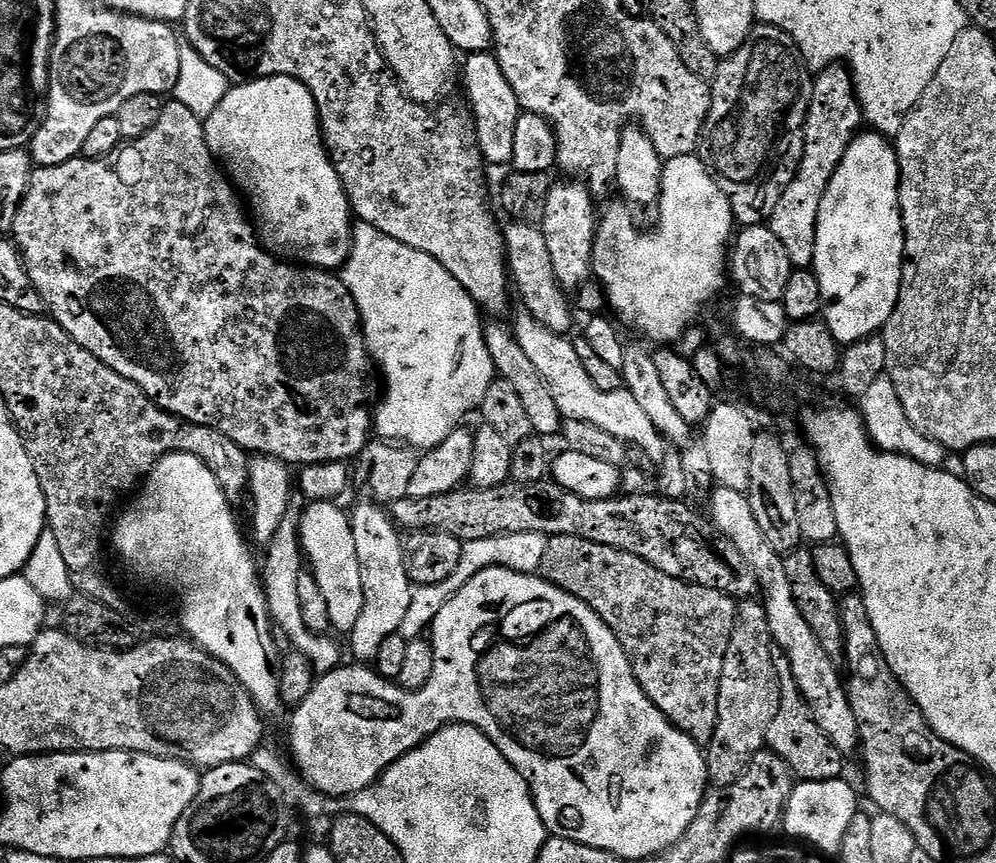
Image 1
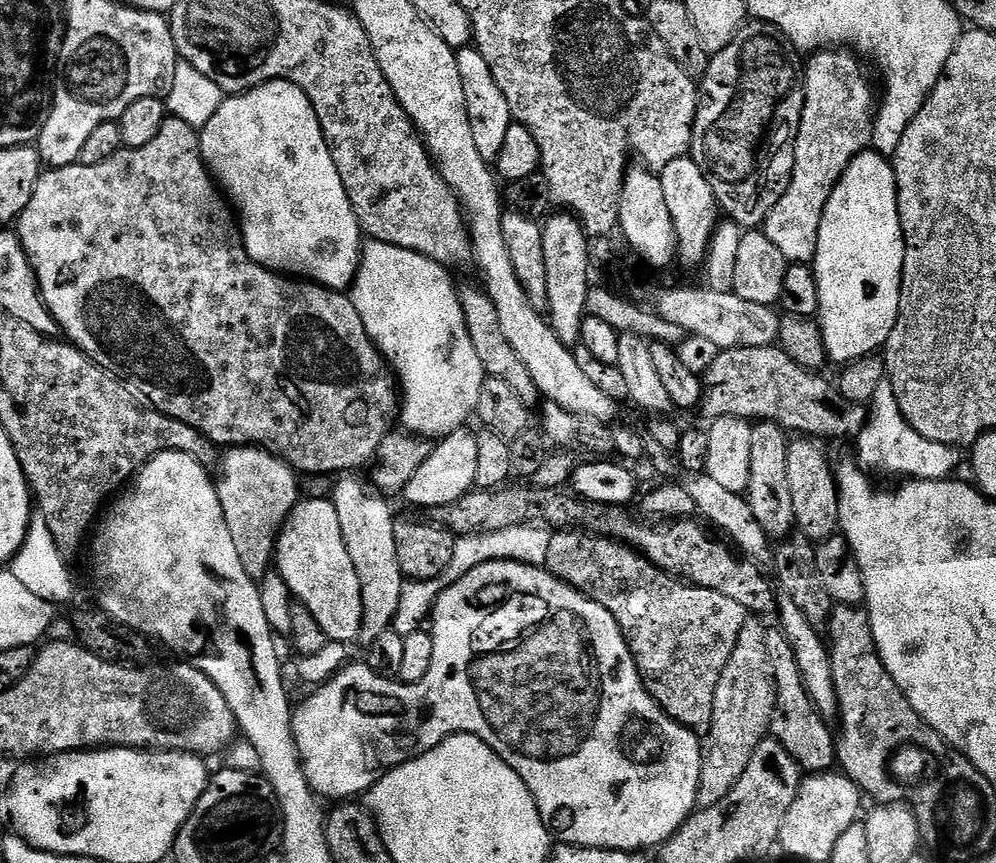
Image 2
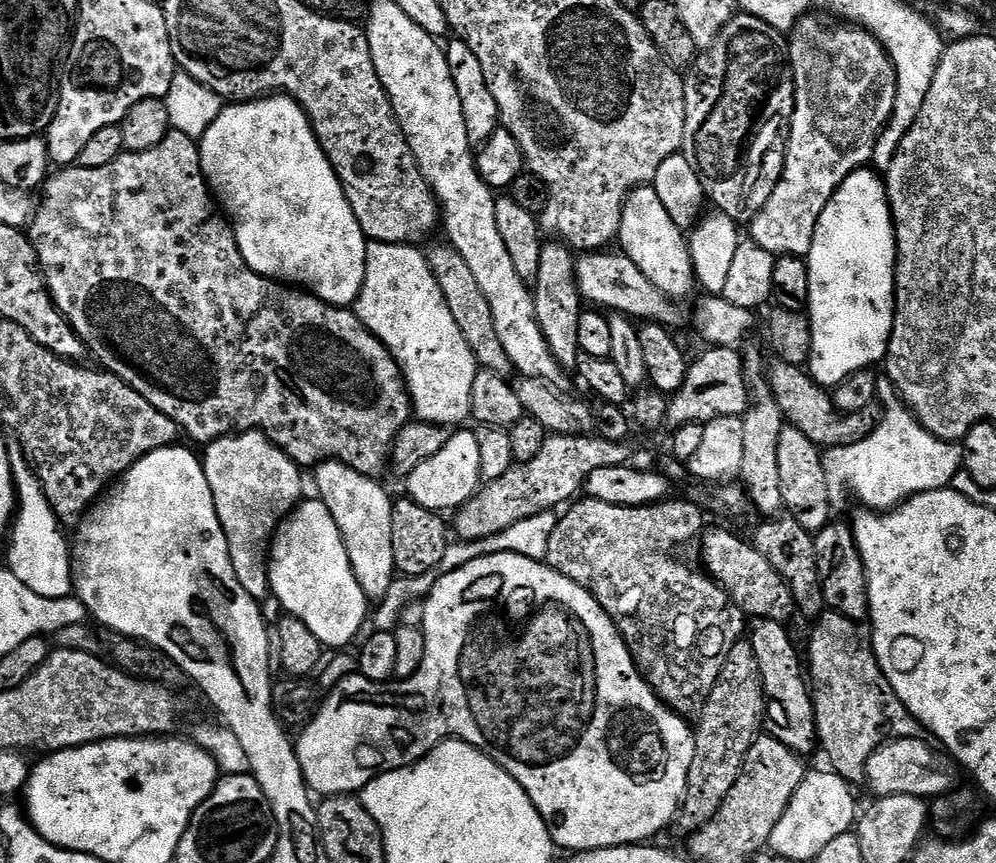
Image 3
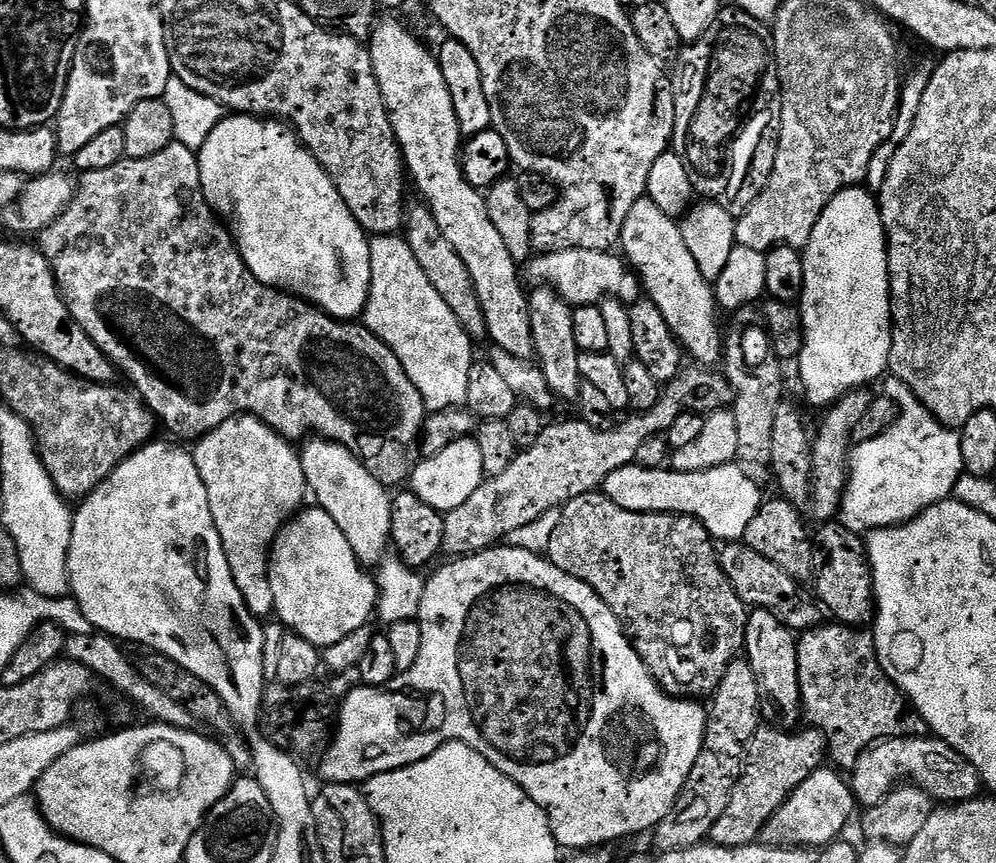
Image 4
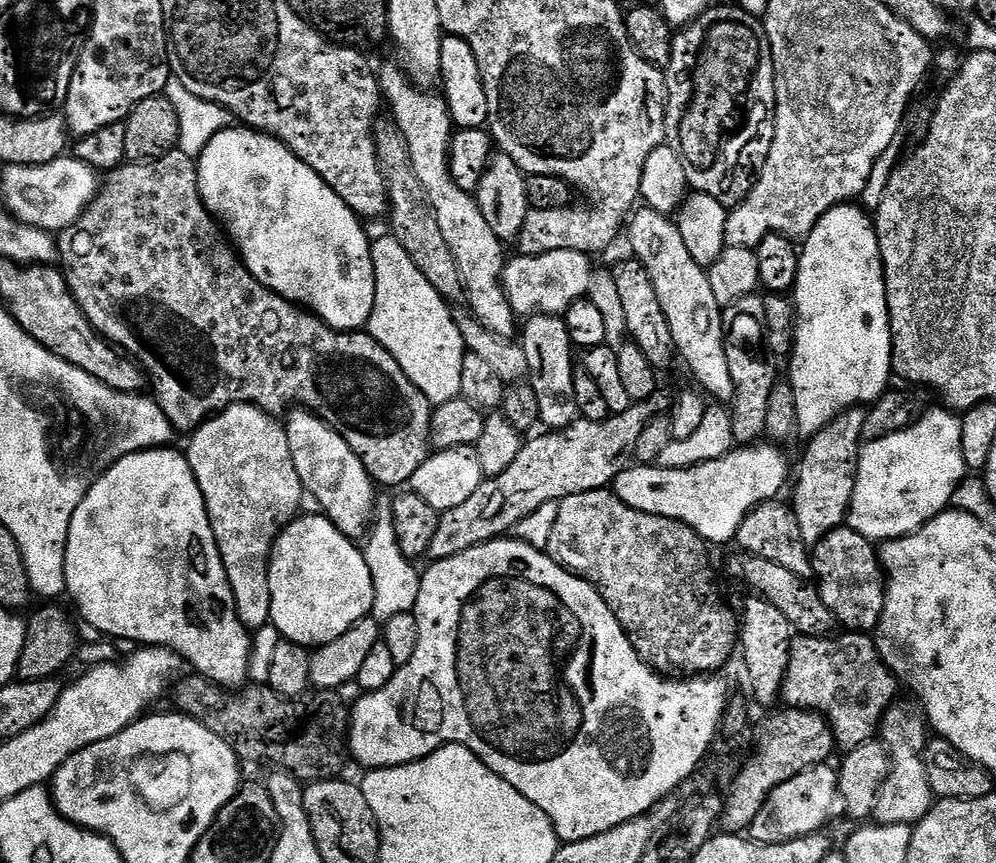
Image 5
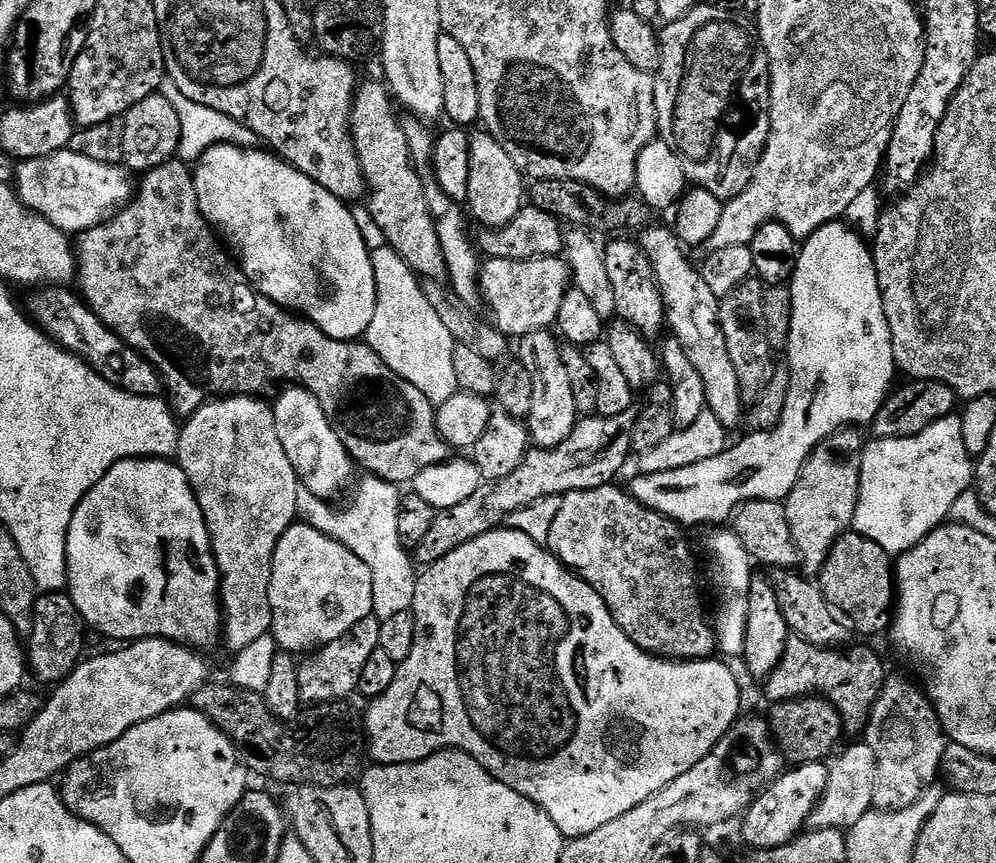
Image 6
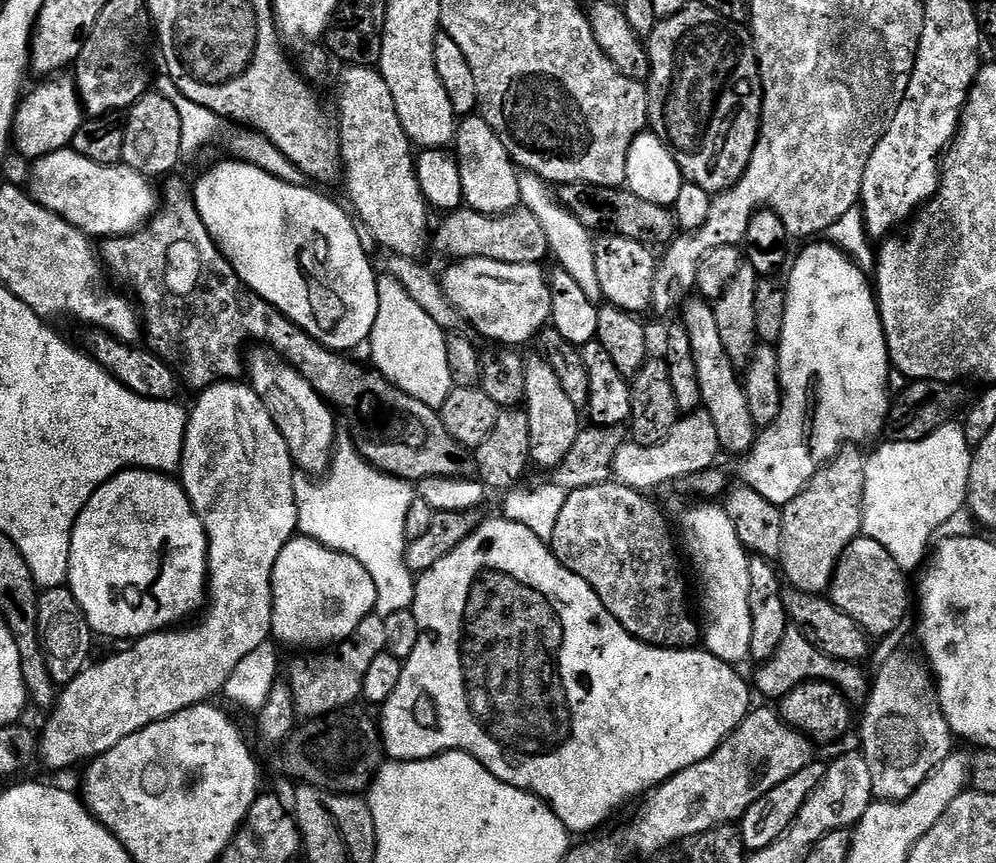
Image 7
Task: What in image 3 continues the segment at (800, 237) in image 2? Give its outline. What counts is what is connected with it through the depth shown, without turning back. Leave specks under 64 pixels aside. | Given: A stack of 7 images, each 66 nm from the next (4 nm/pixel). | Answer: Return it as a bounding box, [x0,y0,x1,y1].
[751,14,896,257]

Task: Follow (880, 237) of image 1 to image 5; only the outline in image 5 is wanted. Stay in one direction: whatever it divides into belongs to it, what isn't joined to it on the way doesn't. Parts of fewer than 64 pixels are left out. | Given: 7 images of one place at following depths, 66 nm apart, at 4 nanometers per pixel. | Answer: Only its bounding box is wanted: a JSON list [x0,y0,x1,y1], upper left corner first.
[787,203,893,438]

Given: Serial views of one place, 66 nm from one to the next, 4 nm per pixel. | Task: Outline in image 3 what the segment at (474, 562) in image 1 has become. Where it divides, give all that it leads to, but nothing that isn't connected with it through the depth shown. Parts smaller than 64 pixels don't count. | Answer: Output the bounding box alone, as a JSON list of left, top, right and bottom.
[377,511,558,630]

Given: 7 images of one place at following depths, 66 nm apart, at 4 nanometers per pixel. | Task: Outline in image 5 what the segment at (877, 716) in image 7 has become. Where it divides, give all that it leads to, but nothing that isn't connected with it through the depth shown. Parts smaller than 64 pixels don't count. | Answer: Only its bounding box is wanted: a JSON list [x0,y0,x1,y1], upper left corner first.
[871,699,934,826]

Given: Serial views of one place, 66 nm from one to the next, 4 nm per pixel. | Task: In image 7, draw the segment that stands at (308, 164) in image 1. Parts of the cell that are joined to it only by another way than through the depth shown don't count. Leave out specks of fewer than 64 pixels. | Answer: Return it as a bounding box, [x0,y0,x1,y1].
[194,158,378,354]

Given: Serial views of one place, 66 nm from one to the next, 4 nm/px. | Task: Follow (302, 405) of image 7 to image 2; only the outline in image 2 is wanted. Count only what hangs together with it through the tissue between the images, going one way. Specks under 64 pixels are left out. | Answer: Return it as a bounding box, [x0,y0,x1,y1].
[330,474,406,646]

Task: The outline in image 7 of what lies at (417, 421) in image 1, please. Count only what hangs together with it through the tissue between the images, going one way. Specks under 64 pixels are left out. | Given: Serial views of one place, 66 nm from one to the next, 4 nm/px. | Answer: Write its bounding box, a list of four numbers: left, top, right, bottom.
[370,274,454,409]

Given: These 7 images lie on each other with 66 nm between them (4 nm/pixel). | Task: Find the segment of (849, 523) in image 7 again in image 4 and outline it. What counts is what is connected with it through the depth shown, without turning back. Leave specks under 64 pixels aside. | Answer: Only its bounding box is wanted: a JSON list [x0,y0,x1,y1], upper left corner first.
[810,386,873,521]

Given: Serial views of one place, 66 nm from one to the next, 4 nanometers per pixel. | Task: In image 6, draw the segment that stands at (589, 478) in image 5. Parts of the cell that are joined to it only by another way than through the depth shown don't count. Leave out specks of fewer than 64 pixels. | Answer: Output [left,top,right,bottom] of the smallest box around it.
[414,411,636,566]

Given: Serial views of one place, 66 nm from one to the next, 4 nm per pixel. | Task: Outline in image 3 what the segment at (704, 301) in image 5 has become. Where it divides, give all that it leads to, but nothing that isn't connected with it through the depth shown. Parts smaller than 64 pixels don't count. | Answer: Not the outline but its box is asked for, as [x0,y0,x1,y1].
[618,187,697,298]

